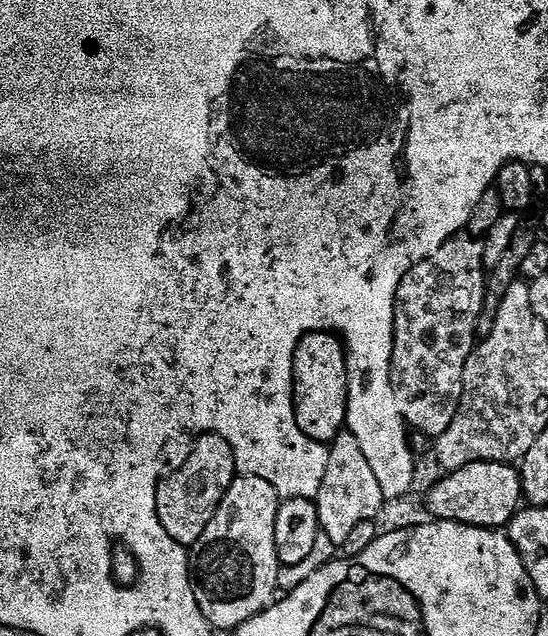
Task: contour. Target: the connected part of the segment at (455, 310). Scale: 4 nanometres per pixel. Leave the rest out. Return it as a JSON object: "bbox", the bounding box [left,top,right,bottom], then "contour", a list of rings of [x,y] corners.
{"bbox":[393,233,485,437],"contour":[[[462,233],[447,240],[439,253],[413,268],[397,290],[397,312],[393,322],[393,385],[399,410],[405,414],[405,422],[414,432],[422,431],[430,437],[442,435],[451,429],[461,414],[465,366],[479,342],[477,326],[485,311],[485,274],[484,242]]]}

